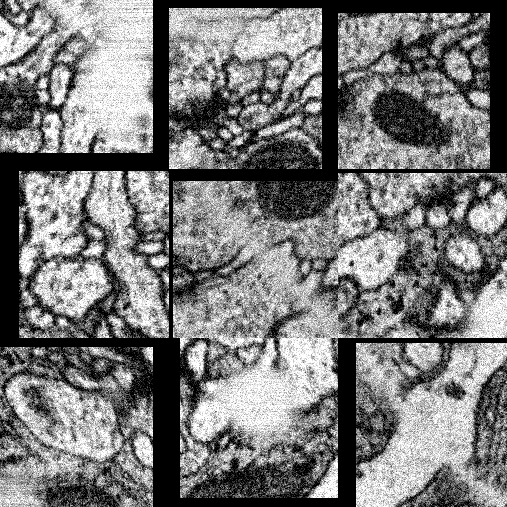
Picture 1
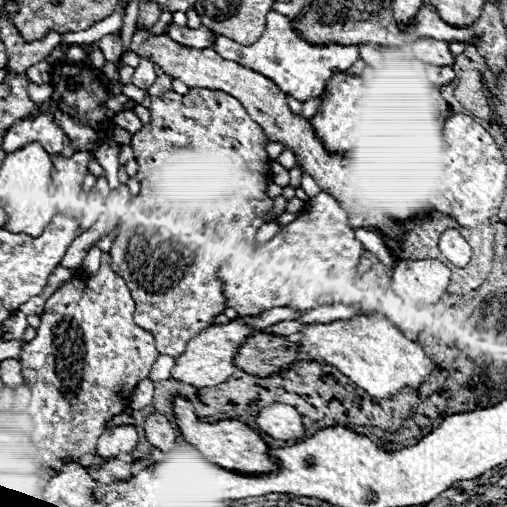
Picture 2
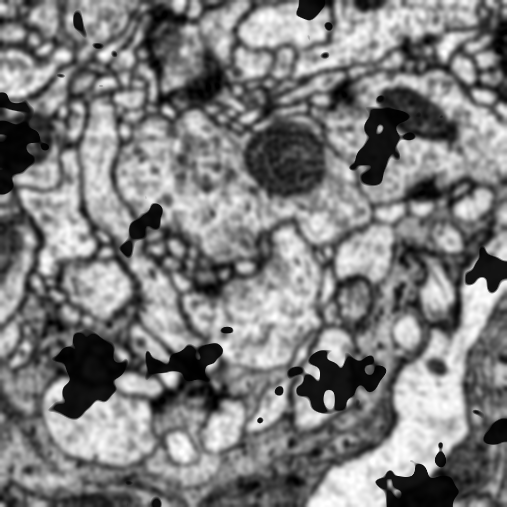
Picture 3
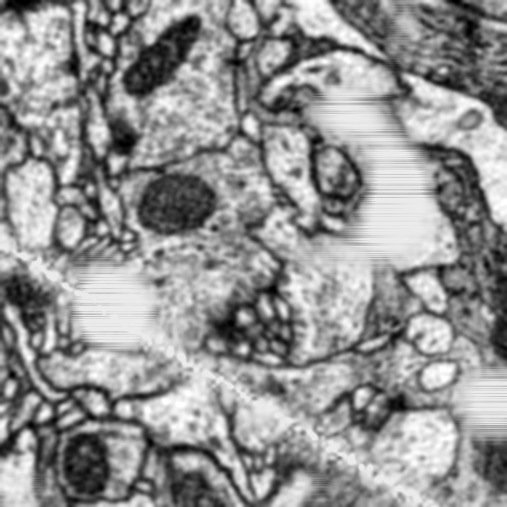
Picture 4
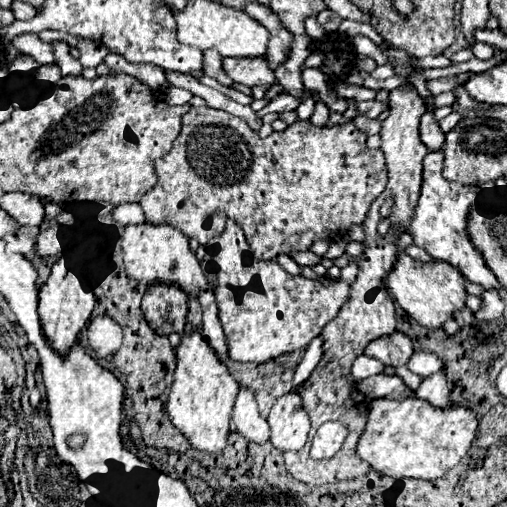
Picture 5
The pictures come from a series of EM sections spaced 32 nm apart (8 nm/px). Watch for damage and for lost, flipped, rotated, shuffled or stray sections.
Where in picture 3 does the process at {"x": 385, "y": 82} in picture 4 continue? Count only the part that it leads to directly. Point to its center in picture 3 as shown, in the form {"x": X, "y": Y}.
{"x": 435, "y": 300}

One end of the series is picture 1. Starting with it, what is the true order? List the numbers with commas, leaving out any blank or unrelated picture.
1, 3, 2, 5, 4

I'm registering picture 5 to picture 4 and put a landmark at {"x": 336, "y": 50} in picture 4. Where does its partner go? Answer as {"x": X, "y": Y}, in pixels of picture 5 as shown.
{"x": 40, "y": 294}

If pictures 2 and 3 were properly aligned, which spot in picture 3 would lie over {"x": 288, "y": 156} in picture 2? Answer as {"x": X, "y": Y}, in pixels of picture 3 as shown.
{"x": 157, "y": 249}

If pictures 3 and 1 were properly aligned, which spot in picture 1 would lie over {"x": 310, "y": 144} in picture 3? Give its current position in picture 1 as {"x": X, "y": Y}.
{"x": 305, "y": 162}

